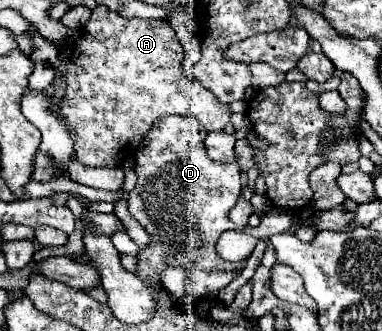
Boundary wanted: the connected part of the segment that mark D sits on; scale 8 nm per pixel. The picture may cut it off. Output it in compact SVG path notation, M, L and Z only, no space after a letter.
M166 115L160 117L150 133L144 137L138 153L136 153L136 189L128 193L128 211L130 215L152 235L150 247L142 249L138 255L138 277L156 287L160 281L160 271L166 267L182 267L182 269L230 269L232 265L216 255L214 247L218 235L226 229L234 229L228 221L228 211L236 205L240 197L240 167L236 163L218 163L208 159L204 151L206 129L202 129L200 121L186 115Z

